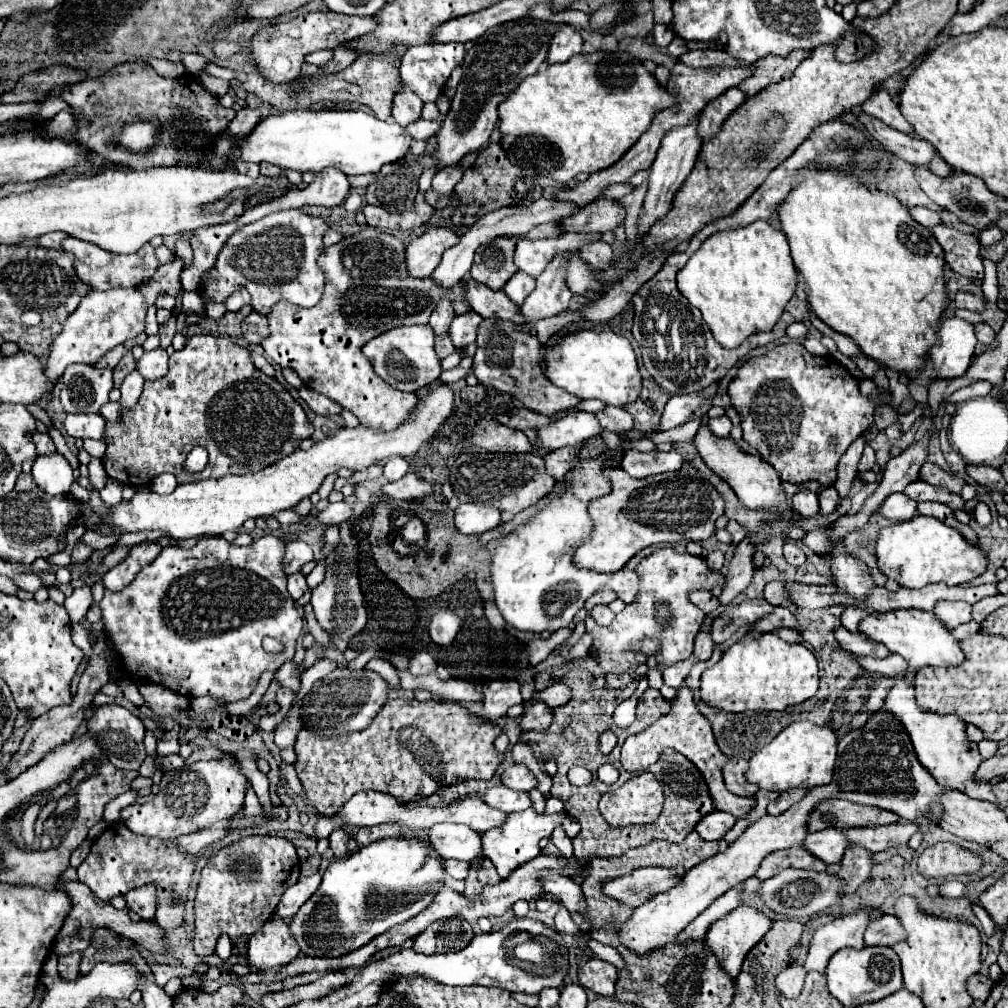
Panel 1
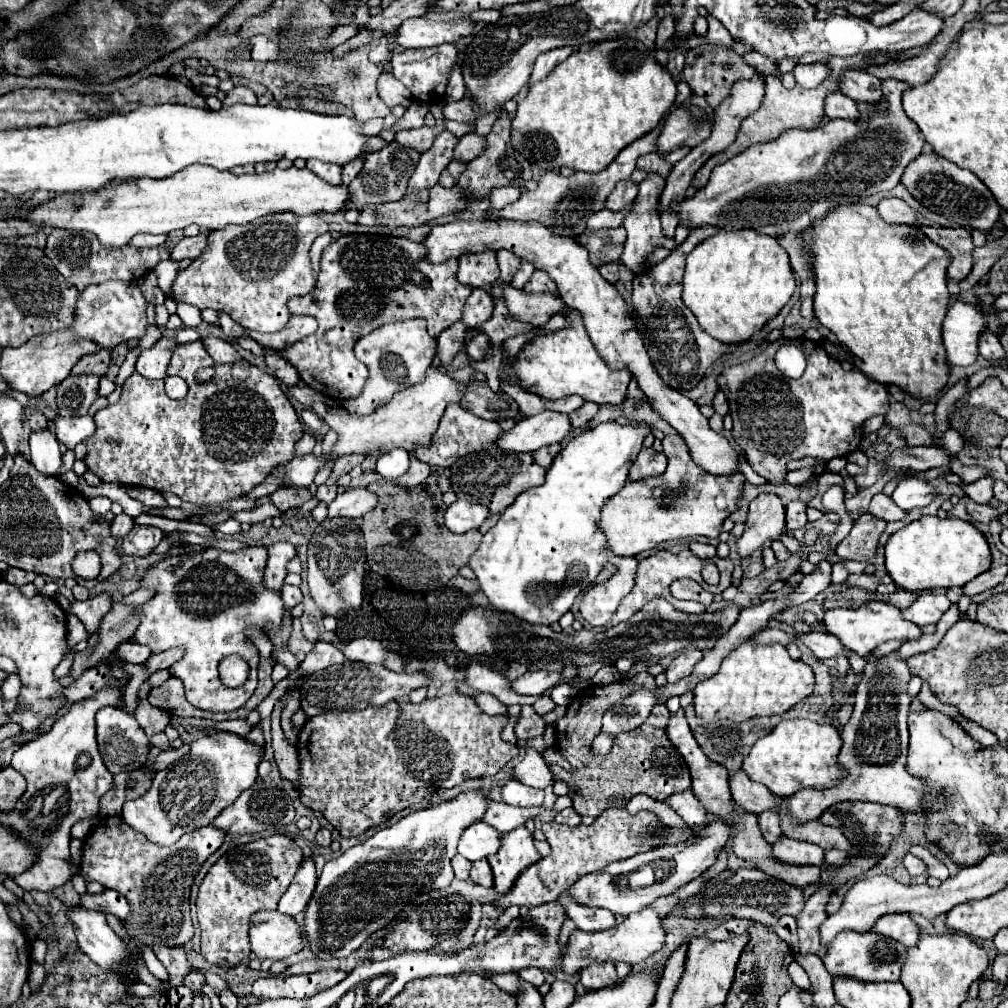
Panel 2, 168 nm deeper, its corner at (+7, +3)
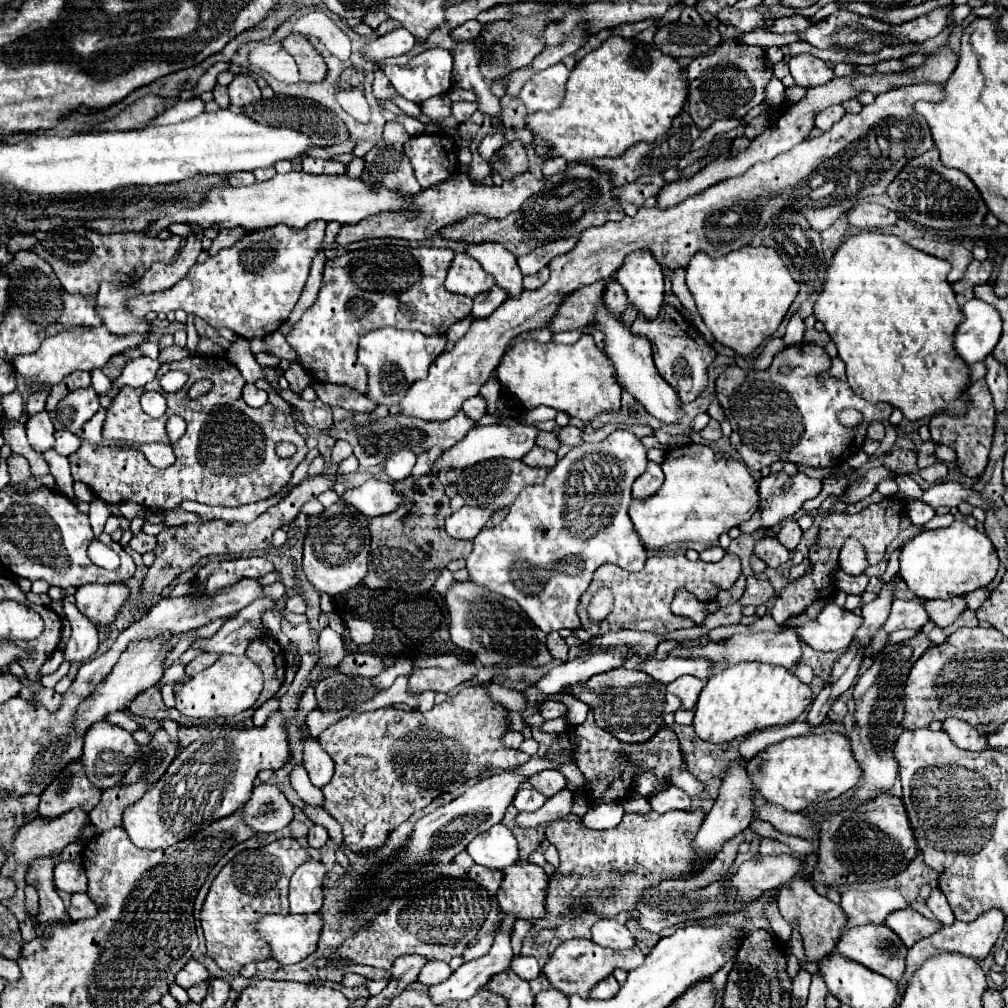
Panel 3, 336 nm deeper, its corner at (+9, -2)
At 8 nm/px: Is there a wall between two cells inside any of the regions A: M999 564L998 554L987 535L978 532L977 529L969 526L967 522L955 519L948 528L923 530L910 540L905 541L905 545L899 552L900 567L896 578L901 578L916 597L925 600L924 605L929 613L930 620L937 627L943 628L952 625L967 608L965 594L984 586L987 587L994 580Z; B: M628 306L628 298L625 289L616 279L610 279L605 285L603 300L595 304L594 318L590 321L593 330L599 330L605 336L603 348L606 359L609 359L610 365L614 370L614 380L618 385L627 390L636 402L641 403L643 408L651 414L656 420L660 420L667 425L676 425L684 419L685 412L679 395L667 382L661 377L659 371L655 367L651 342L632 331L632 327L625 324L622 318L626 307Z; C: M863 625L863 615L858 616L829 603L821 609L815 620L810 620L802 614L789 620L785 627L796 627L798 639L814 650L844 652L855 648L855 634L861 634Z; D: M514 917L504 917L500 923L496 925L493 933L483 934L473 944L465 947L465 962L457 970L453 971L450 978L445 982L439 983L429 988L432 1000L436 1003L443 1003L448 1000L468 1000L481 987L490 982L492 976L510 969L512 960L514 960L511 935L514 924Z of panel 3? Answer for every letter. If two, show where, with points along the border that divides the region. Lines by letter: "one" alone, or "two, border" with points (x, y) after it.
A: two, border (964, 595), (956, 594), (943, 599), (934, 598), (925, 601)
B: two, border (601, 302), (614, 313), (622, 315)
C: one
D: two, border (493, 932), (493, 941), (488, 951), (479, 957), (465, 962)

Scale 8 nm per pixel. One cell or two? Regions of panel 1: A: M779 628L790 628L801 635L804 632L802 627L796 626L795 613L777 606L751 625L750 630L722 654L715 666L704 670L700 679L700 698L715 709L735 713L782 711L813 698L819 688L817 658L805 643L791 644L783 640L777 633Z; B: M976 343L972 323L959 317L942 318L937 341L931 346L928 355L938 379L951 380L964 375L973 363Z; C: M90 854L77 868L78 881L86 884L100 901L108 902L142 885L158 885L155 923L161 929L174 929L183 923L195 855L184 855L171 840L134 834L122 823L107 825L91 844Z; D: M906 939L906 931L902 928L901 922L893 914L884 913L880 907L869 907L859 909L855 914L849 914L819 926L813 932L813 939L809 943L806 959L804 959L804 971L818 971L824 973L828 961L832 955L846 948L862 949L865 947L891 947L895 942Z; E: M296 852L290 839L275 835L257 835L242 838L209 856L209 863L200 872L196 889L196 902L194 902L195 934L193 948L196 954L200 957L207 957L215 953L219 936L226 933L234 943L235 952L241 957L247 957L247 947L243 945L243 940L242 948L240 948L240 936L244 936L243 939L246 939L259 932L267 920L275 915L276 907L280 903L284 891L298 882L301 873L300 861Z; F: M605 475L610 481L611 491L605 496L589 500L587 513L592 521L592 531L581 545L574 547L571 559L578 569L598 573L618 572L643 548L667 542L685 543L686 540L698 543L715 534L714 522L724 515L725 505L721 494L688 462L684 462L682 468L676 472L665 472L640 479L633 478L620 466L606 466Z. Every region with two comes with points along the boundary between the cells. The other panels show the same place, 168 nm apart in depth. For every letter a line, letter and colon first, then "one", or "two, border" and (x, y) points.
A: two, border (750, 630), (757, 634), (766, 631), (776, 631)
B: one
C: one
D: two, border (883, 912), (876, 914), (865, 927), (862, 936), (864, 947)
E: one
F: one

